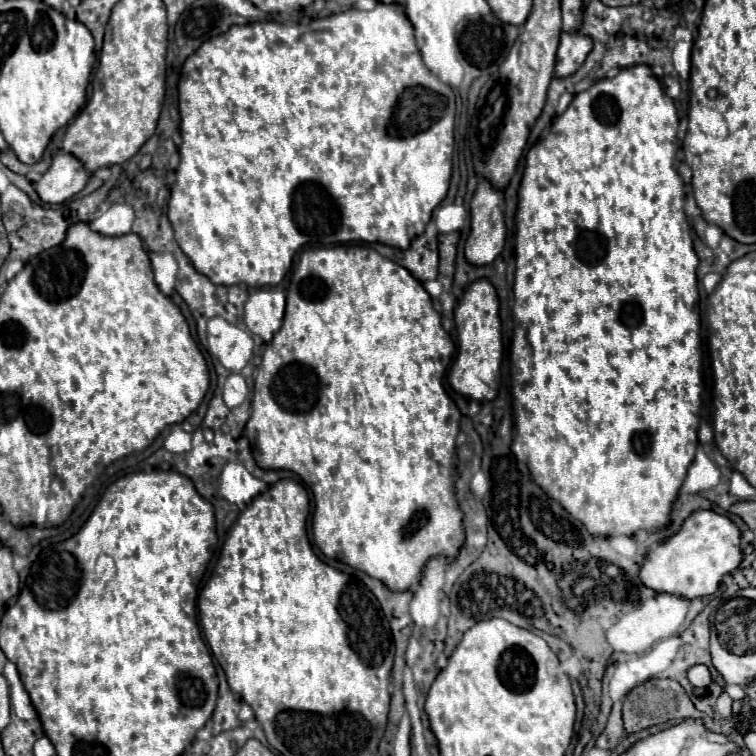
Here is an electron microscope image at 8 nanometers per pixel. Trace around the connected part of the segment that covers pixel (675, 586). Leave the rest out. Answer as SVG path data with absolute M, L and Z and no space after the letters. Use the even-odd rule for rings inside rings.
M698 510L684 520L676 534L664 538L646 554L638 578L646 588L652 588L656 592L694 600L714 594L722 582L722 576L738 568L740 562L740 530L736 528L736 524L712 510Z

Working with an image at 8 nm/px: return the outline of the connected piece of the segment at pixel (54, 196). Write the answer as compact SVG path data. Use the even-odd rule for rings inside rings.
M60 152L52 158L52 164L42 178L34 184L34 190L42 202L60 204L78 194L86 186L88 178L90 174L82 168L82 162L76 156Z

